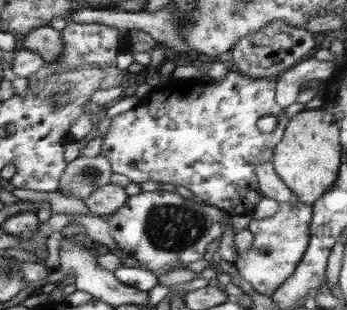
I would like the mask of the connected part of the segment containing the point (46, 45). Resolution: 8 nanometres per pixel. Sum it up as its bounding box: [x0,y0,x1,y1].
[18,24,64,63]

